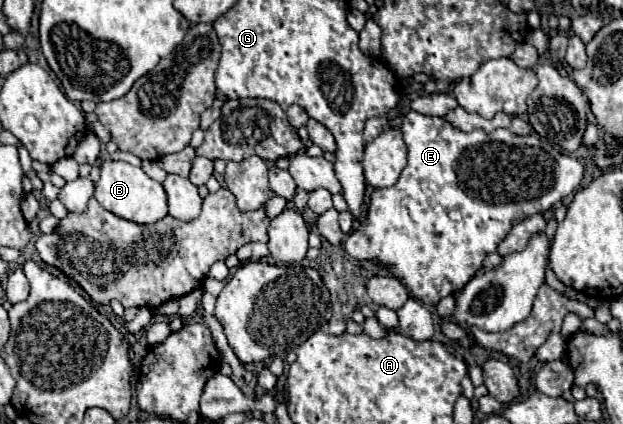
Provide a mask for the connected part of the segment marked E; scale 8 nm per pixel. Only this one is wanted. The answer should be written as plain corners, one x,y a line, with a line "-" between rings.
410,110
408,114
402,116
402,136
404,136
404,142
406,142
406,148
408,148
408,164
406,168
402,170
402,176
400,180
390,186
390,188
380,188
380,190
374,190
372,194
372,200
368,204
368,222
364,226
360,226
358,230
354,230
344,248
346,252
356,258
356,260
370,260
370,262
382,262
394,276
400,276
408,290
412,290
412,294
422,300
424,304
438,304
444,296
450,296
454,294
456,290
464,288
464,284
482,268
482,260
486,254
490,252
496,252
496,246
498,246
498,240
502,240
502,236
506,236
506,232
510,232
512,224
518,222
518,220
524,220
526,216
532,216
532,214
540,214
540,212
546,212
548,208
552,208
556,202
560,202
562,198
566,198
570,192
576,190
576,186
580,184
582,180
582,172
584,172
584,166
572,158
572,156
566,156
562,152
558,152
546,138
538,136
538,134
530,134
530,136
518,136
506,128
498,128
490,134
486,134
484,130
476,128
472,132
464,132
456,126
452,126
450,122
446,122
444,118
432,118
432,116
424,116
424,114
418,114
414,110

